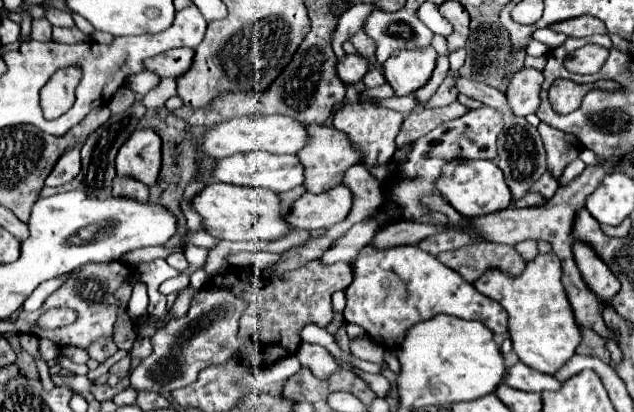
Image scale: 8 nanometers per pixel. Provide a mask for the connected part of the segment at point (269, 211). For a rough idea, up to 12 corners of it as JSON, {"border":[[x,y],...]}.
{"border":[[209,183],[191,201],[217,241],[273,241],[291,225],[267,189]]}

